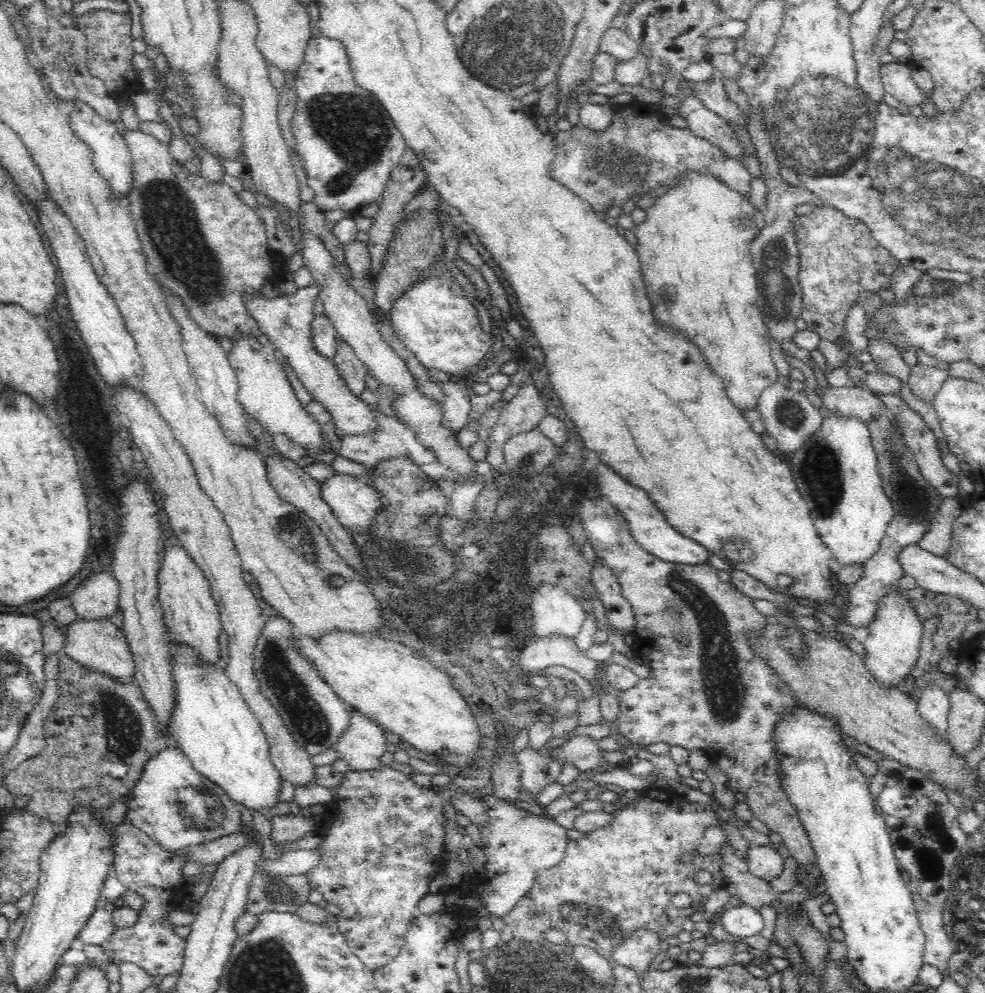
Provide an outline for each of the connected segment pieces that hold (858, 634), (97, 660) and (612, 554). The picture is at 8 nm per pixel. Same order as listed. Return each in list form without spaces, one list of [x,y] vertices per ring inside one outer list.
[[[892,589],[879,602],[879,609],[875,612],[875,618],[867,627],[850,627],[846,624],[836,624],[836,630],[842,634],[851,634],[860,644],[866,648],[866,666],[875,680],[883,685],[883,688],[903,687],[902,678],[910,674],[918,658],[920,650],[920,638],[922,638],[922,622],[918,618],[912,603],[902,598],[898,590]]]
[[[76,616],[66,628],[63,629],[64,645],[62,652],[73,658],[78,664],[98,673],[106,673],[123,684],[131,682],[134,678],[134,659],[132,651],[120,627],[116,627],[109,620],[86,621]]]
[[[583,498],[579,501],[585,536],[594,547],[597,558],[609,566],[618,579],[622,597],[632,605],[636,624],[630,633],[634,637],[631,648],[639,654],[638,660],[651,668],[648,676],[640,678],[633,687],[618,695],[619,732],[629,744],[648,747],[664,742],[686,751],[706,752],[728,778],[726,784],[729,789],[734,794],[744,793],[744,802],[752,811],[753,822],[768,833],[779,834],[782,845],[787,847],[796,865],[804,867],[805,877],[801,878],[801,886],[811,891],[810,898],[821,895],[824,888],[815,865],[814,851],[802,829],[796,808],[789,803],[789,797],[781,787],[781,756],[777,755],[776,741],[772,738],[780,718],[796,709],[795,694],[779,674],[755,653],[748,640],[755,631],[767,625],[767,617],[758,611],[750,597],[722,581],[712,565],[666,563],[643,550],[631,538],[630,527],[623,514],[605,498]]]

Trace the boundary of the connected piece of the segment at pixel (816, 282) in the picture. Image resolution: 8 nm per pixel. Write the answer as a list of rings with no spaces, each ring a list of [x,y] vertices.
[[[826,204],[825,207],[814,207],[810,214],[798,215],[792,222],[796,248],[799,256],[798,282],[802,292],[803,310],[801,317],[806,321],[807,330],[813,331],[819,338],[826,338],[838,346],[845,345],[844,318],[850,310],[850,302],[858,302],[860,294],[865,291],[876,292],[880,288],[891,288],[892,272],[899,263],[893,255],[872,238],[869,227],[862,221],[845,217],[840,211]]]

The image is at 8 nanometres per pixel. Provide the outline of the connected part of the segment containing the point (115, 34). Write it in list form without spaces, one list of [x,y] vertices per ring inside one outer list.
[[[94,9],[82,14],[78,25],[87,38],[87,57],[89,72],[96,78],[105,82],[105,86],[110,93],[114,90],[124,92],[124,90],[134,90],[136,82],[139,82],[138,74],[134,72],[132,59],[134,50],[132,49],[132,39],[130,28],[132,19],[130,13],[98,12],[94,14]]]

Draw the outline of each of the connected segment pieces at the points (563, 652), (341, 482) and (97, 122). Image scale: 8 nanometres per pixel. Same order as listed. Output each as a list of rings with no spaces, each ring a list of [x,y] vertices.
[[[560,635],[536,637],[536,640],[528,644],[528,650],[528,656],[520,656],[518,669],[523,676],[539,674],[550,666],[566,666],[578,672],[588,682],[596,682],[596,678],[600,676],[600,668],[596,668],[598,661],[588,660],[584,654],[580,654],[573,639]]]
[[[334,475],[321,484],[324,502],[351,533],[369,533],[380,512],[379,495],[371,485],[350,475]]]
[[[80,100],[72,103],[74,110],[68,119],[73,133],[90,147],[93,165],[99,175],[109,182],[113,194],[119,194],[122,198],[128,197],[132,184],[132,157],[125,139],[118,133],[114,124],[102,118],[90,105]]]

